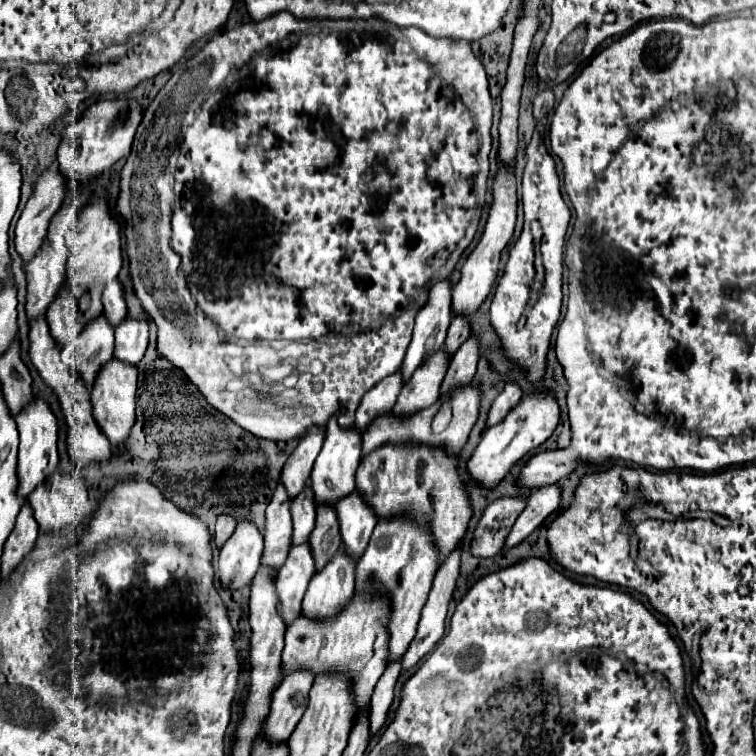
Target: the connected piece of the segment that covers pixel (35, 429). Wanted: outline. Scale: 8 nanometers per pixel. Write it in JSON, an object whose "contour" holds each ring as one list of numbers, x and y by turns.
{"contour":[[33,399,29,407,21,415,17,415,17,429,19,429,19,457,17,457,17,495,23,499,23,505,27,503,29,495,35,491,37,485,41,485,57,467,57,419,51,413,49,405,41,399]]}

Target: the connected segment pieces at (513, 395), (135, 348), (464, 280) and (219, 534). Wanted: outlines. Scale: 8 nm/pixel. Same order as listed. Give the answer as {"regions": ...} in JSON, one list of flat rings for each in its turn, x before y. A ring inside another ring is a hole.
{"regions":[[[515,383,505,385,503,393,491,405,491,411,487,415,487,427,493,427,493,425,501,423,501,419,505,419,505,415,519,403,519,399,521,399,519,387]],[[125,317,115,329,115,359,123,359,123,363,137,367,147,351,147,337,149,327,145,321]],[[499,161,499,171,495,175,495,189,493,189,493,205,491,205,491,213,489,213,489,221,485,225,483,237,479,241,479,245,471,251,471,255,467,257,467,261,461,267,461,279,459,283,455,283,453,291,451,291,451,309,453,309,453,317,463,315,467,319,471,319,477,309,481,307,481,303,487,299,495,279,497,279,497,271,499,271,499,255,501,249,509,243,511,235,513,235,513,227,515,227,515,211,517,211,517,187,515,187,515,177,511,173,507,173,505,167,501,167]],[[219,515,217,525,215,525,215,545,217,549,223,547,223,543,233,535,235,531,235,519,229,515]]]}

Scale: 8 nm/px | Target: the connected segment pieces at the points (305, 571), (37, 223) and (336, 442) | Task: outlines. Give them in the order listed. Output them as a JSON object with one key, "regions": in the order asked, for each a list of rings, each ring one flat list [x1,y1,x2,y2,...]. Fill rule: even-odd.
{"regions":[[[309,543,291,547,289,557,277,575,277,597,281,603,281,619,283,623,287,623,287,627,301,613,301,599,313,575,315,567]],[[57,167,47,169,27,201,17,227,15,227,15,251,23,259,23,267,37,255,37,251,43,245,43,239,47,235,47,227,51,217,57,213,65,199,67,187,63,175,57,171]],[[333,417,327,423,325,441,311,471,313,499,317,499,317,505,335,507,337,499,343,499,345,495,351,495,355,491,355,471,359,467,359,459,361,459,361,435,355,429,341,429,337,425,337,419]]]}

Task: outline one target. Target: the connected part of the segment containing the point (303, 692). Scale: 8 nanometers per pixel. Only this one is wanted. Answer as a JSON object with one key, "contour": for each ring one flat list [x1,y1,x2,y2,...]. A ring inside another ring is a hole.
{"contour":[[297,671,283,679,273,695,271,713,267,717,265,735,271,743,287,743,295,725,303,717,309,703,309,689,313,685,313,675,307,671]]}

